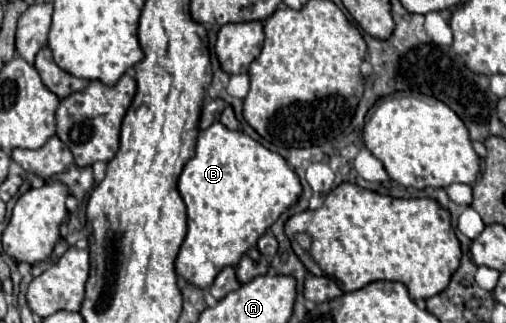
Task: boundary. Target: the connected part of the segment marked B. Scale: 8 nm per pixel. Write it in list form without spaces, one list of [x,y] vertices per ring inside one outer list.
[[[215,121],[209,129],[199,133],[197,153],[185,165],[179,177],[179,193],[187,205],[189,229],[175,261],[177,273],[187,283],[193,283],[197,287],[209,287],[223,267],[235,267],[239,259],[251,247],[255,247],[259,237],[279,219],[279,215],[299,201],[301,191],[303,189],[297,173],[287,165],[287,161],[281,155],[265,149],[259,141],[251,139],[243,131],[231,131],[219,121]]]

